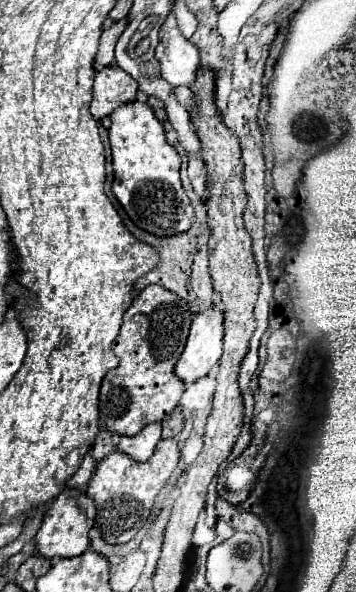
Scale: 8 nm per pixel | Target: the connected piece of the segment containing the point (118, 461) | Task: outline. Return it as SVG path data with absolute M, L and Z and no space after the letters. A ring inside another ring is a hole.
M162 439L154 449L154 455L146 463L138 463L130 459L122 451L112 451L96 465L96 471L88 483L86 495L96 503L96 523L94 527L102 533L102 539L108 543L126 543L130 541L138 529L148 521L150 509L158 491L164 487L168 477L178 465L180 449L174 439Z

